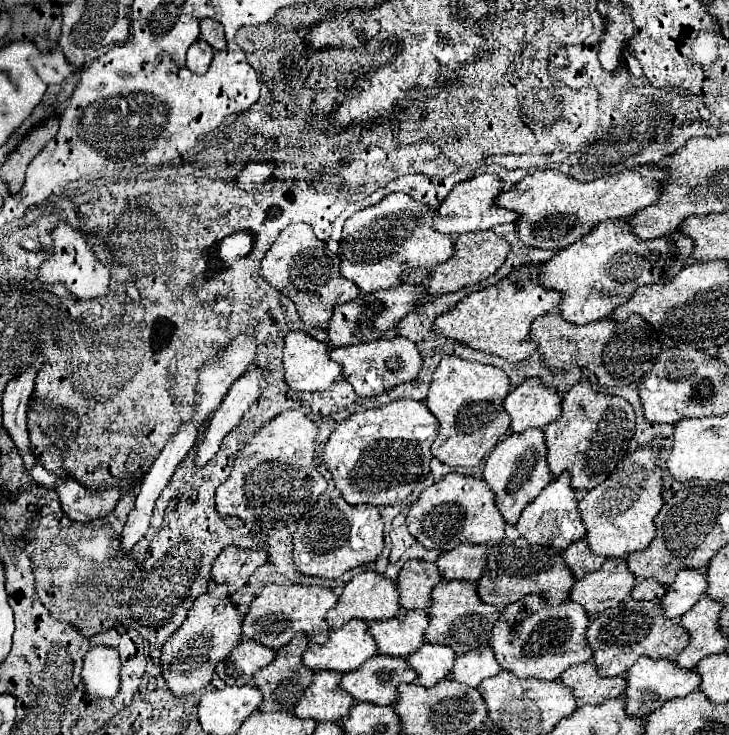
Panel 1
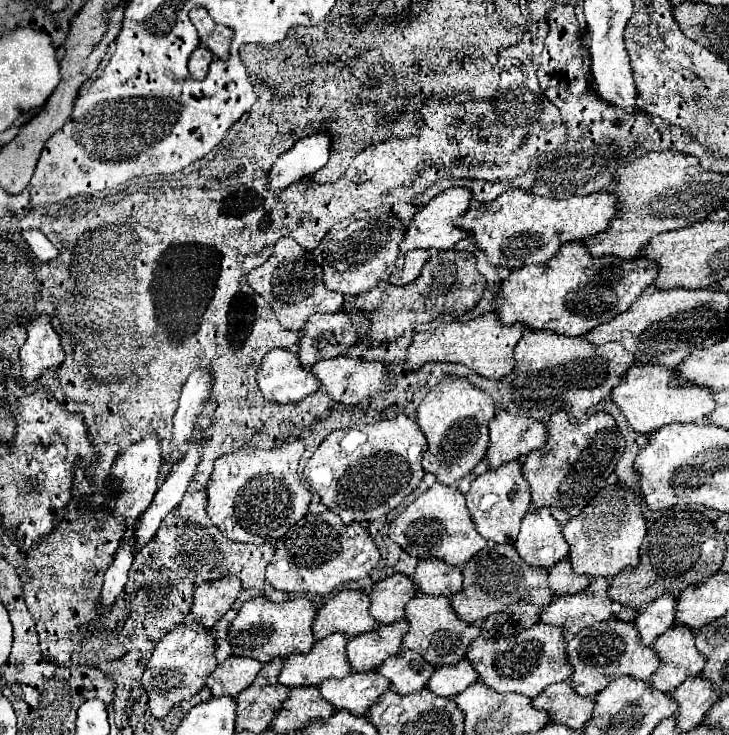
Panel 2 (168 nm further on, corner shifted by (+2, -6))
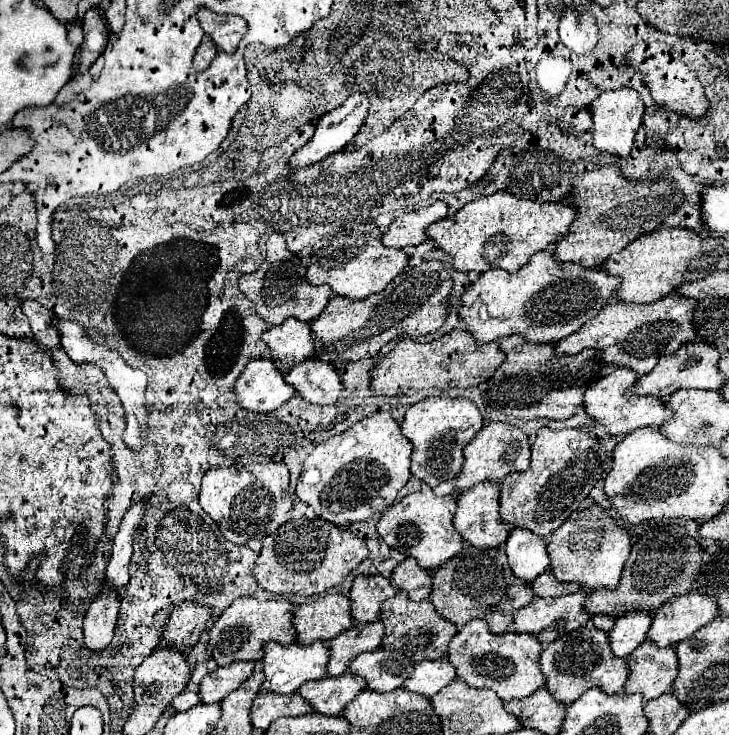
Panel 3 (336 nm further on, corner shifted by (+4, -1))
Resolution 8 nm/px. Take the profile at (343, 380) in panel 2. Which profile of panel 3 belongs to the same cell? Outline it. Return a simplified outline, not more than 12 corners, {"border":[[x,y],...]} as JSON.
{"border":[[313,358],[287,382],[311,404],[335,404],[345,392],[339,370]]}

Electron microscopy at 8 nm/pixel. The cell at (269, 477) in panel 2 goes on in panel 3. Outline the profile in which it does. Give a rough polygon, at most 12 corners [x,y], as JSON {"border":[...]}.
{"border":[[283,460],[211,468],[201,508],[233,544],[293,508]]}

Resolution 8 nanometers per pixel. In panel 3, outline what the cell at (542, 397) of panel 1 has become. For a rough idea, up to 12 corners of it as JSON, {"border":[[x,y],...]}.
{"border":[[507,422],[485,424],[465,446],[463,492],[529,468],[529,438]]}

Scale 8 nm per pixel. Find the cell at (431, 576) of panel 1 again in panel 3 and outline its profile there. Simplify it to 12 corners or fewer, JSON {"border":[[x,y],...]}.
{"border":[[357,576],[349,592],[353,618],[377,622],[397,592],[385,576]]}

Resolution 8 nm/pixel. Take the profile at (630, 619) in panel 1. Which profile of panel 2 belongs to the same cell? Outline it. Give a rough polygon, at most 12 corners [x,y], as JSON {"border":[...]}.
{"border":[[609,619],[565,645],[571,687],[593,697],[657,667],[633,623]]}

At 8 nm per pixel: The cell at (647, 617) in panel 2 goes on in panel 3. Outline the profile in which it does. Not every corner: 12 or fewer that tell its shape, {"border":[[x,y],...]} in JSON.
{"border":[[651,614],[619,618],[609,632],[613,654],[627,658],[647,640]]}

